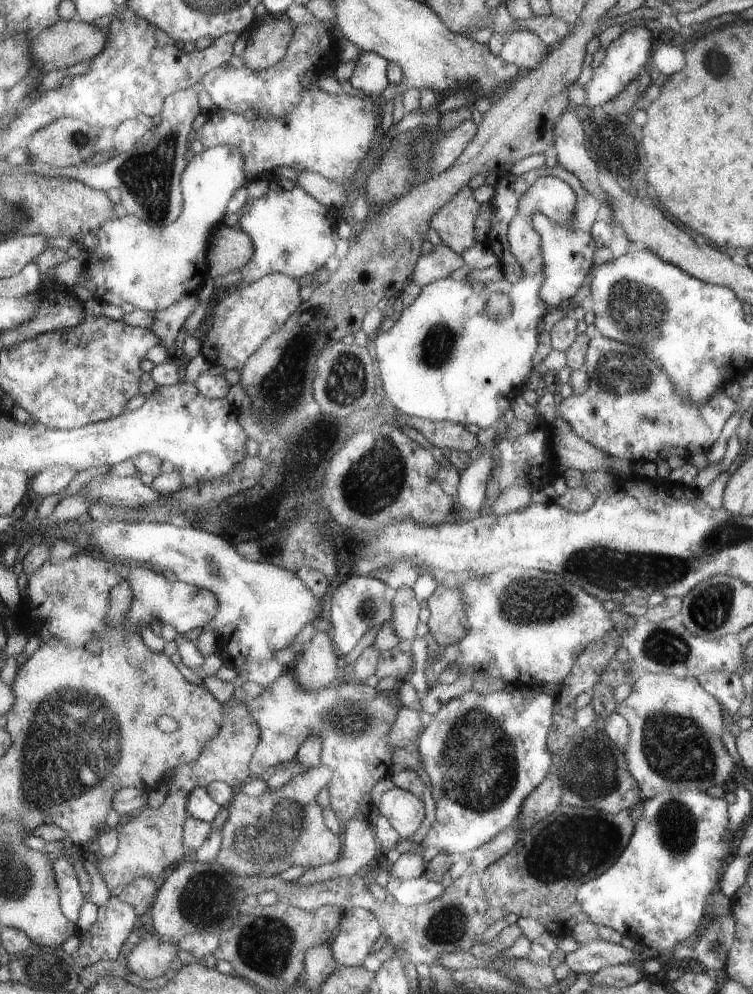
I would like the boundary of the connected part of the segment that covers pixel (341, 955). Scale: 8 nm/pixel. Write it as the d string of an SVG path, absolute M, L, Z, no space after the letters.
M346 908L339 935L331 943L333 958L342 966L362 966L383 933L383 924L375 912L367 908Z

